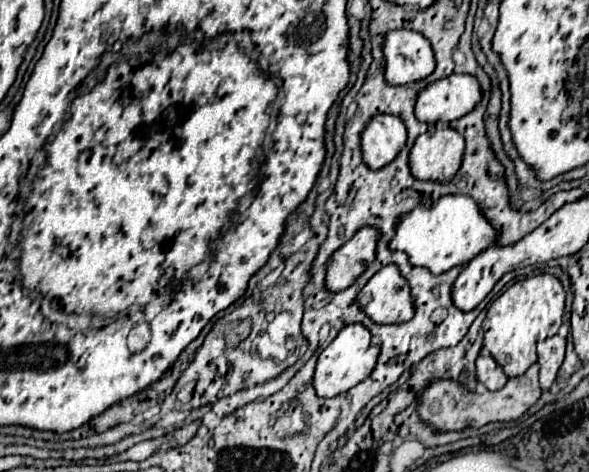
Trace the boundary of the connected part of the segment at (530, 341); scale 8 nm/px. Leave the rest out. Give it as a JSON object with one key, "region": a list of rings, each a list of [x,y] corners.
{"region":[[[538,274],[512,284],[490,308],[484,328],[484,348],[492,354],[496,364],[514,378],[524,374],[536,362],[536,344],[555,335],[562,325],[564,288],[552,274]]]}

